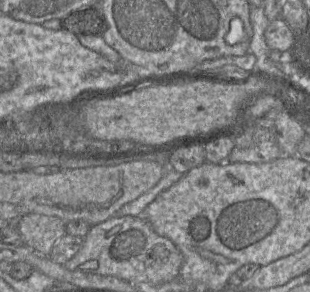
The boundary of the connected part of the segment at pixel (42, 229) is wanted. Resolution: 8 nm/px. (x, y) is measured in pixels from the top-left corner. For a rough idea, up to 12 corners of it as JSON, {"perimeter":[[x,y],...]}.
{"perimeter":[[23,214],[17,228],[24,245],[48,256],[66,234],[56,216]]}

